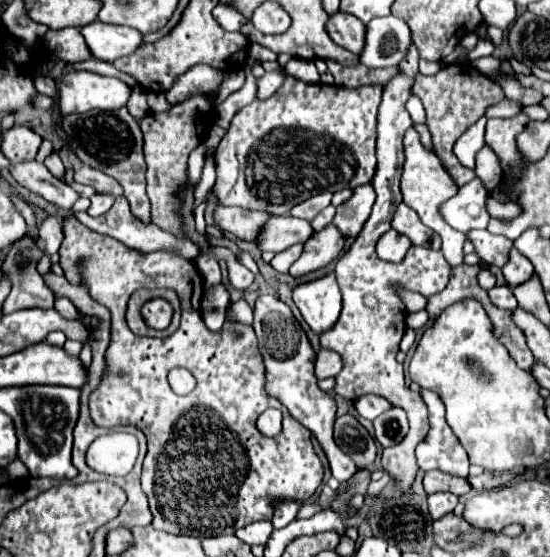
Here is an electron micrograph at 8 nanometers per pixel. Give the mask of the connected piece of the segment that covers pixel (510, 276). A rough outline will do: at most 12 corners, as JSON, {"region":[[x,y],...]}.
{"region":[[513,247],[503,267],[507,283],[515,287],[533,275],[533,265]]}

